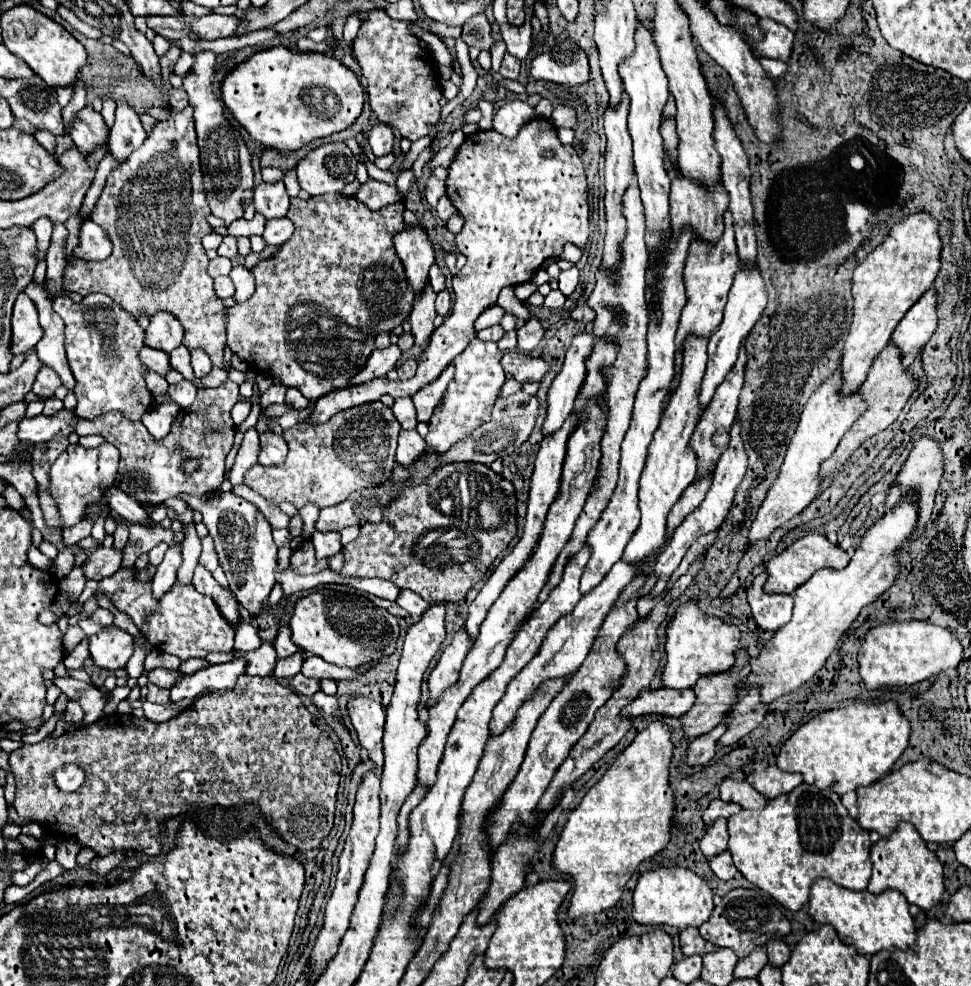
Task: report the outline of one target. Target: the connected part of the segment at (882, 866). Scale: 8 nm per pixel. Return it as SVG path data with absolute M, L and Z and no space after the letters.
M900 822L898 828L888 838L880 838L870 850L870 860L872 860L872 878L866 888L870 894L880 894L884 890L898 890L906 896L910 904L916 904L922 910L930 910L942 900L946 892L940 860L936 858L934 852L926 848L922 836L908 822Z

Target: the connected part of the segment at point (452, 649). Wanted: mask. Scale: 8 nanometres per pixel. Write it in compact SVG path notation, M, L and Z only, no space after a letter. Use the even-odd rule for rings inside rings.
M460 628L456 632L456 636L452 638L452 642L446 646L446 650L442 652L436 668L430 674L428 686L430 686L430 702L426 704L428 708L436 702L436 698L452 684L456 684L456 678L460 676L460 668L464 662L464 656L470 652L474 640L468 636L468 632L464 632L464 628Z

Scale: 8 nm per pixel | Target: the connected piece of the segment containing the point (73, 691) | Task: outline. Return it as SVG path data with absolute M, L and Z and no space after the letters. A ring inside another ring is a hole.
M54 676L54 686L58 686L66 696L68 700L76 700L80 702L80 706L84 708L86 716L82 720L84 726L96 722L102 714L104 714L104 704L106 704L106 694L100 692L98 688L86 684L86 682L80 682L80 680L74 680L70 676Z

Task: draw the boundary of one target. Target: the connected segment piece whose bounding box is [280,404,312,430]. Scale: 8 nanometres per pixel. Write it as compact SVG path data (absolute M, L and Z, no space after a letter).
M308 404L302 410L288 410L282 418L280 418L280 426L286 430L296 424L296 422L304 422L308 418L308 412L312 412L312 404Z

